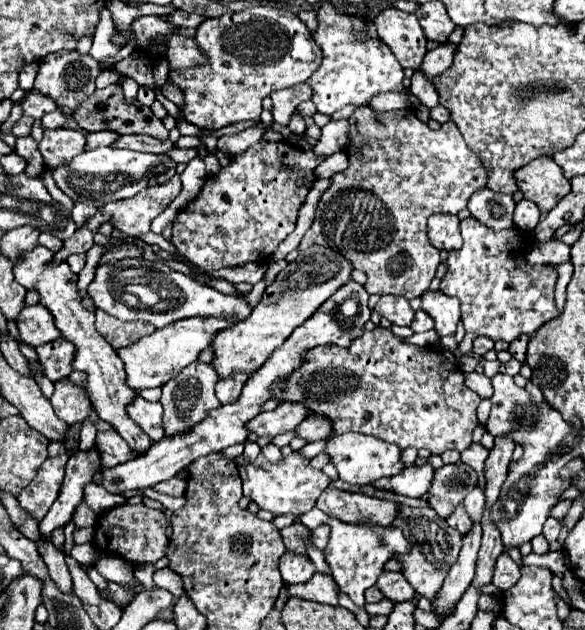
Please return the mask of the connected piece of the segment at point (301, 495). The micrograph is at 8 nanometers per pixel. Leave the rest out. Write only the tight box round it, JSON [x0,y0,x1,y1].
[236,452,330,516]

